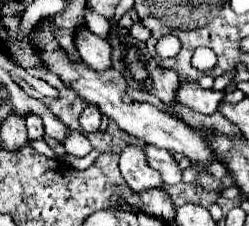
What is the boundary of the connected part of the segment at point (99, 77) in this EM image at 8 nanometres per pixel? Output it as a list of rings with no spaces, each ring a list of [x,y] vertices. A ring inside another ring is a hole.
[[[42,17],[40,23],[32,29],[30,45],[36,49],[42,63],[48,67],[48,71],[58,75],[62,79],[62,83],[68,89],[72,89],[76,95],[80,95],[84,101],[96,105],[102,111],[102,115],[112,119],[128,135],[136,137],[138,141],[142,141],[146,145],[154,145],[158,149],[166,149],[166,151],[184,155],[192,163],[200,161],[202,165],[210,165],[212,161],[216,161],[212,151],[204,143],[204,137],[200,135],[200,131],[192,129],[182,119],[172,117],[170,113],[164,113],[164,111],[160,111],[160,109],[156,109],[148,103],[138,103],[138,101],[130,99],[128,93],[126,93],[128,83],[116,69],[108,69],[108,71],[100,73],[100,71],[92,71],[84,61],[72,61],[70,55],[58,45],[58,41],[54,37],[54,23],[50,23],[50,17]]]

